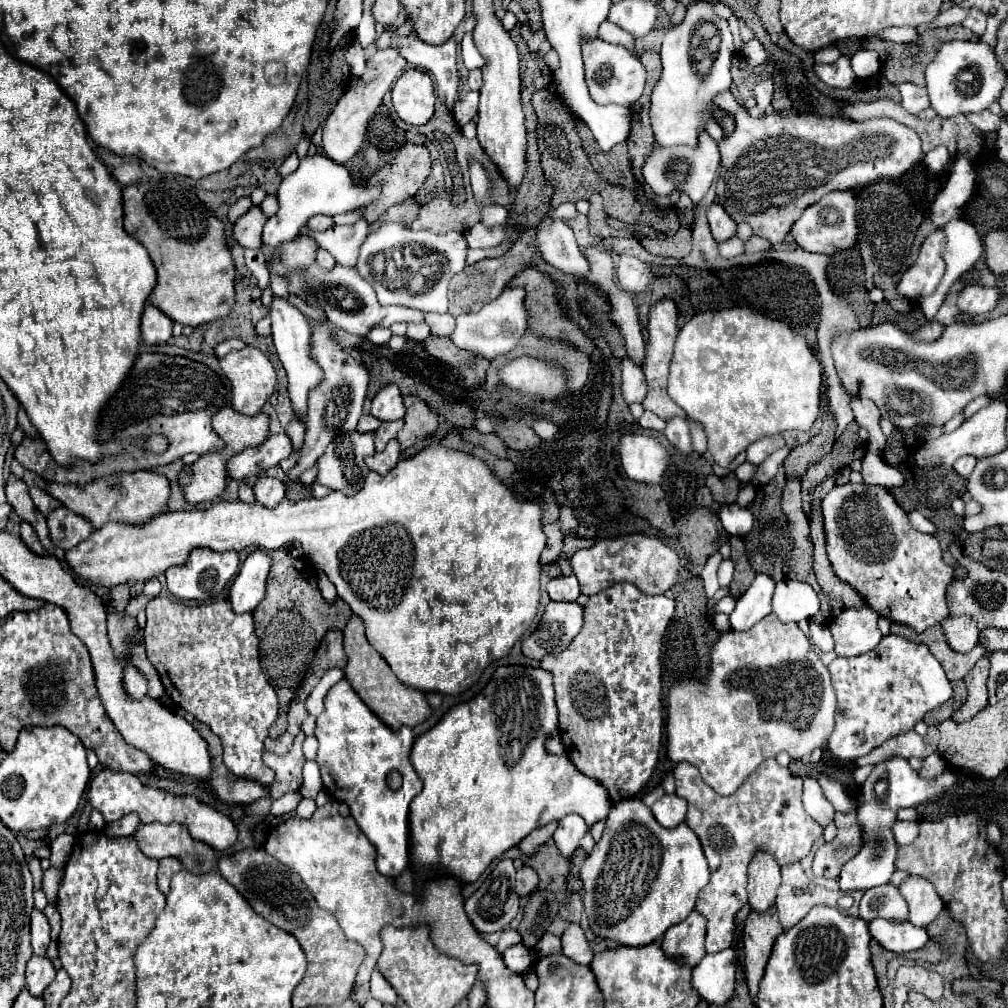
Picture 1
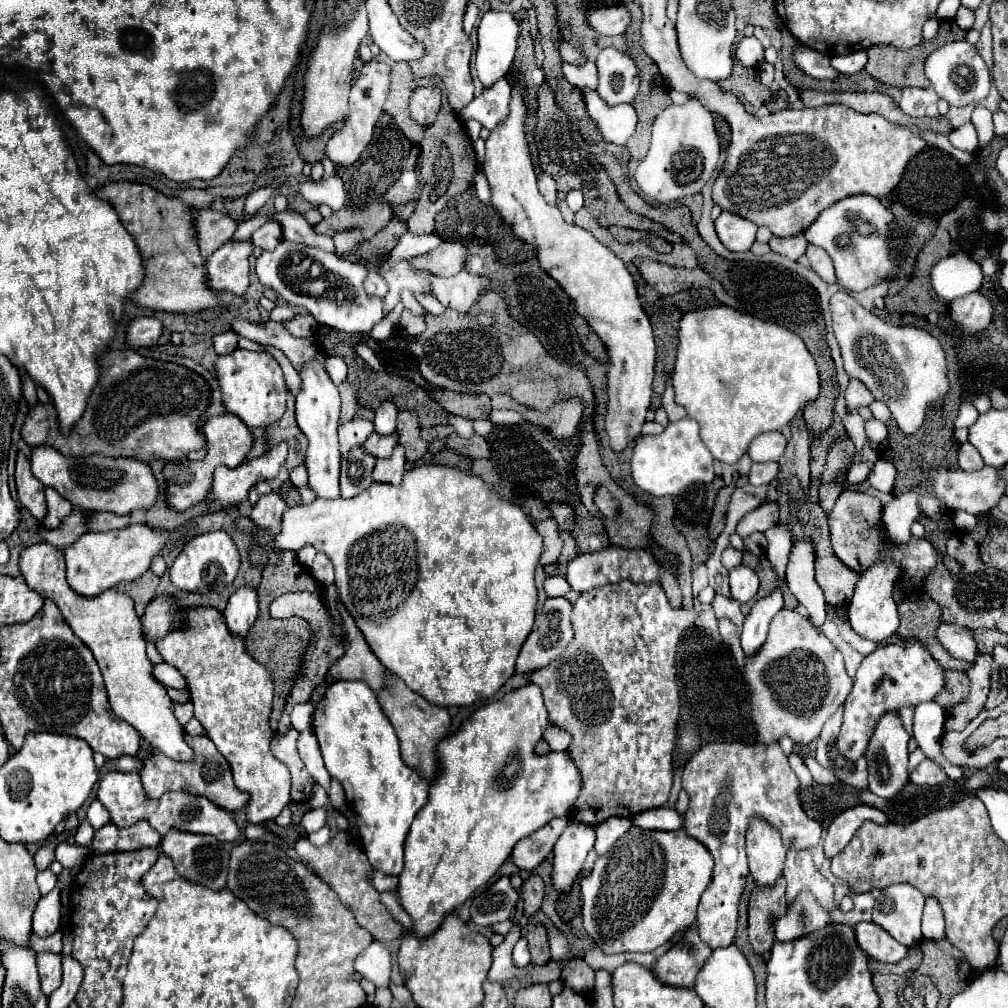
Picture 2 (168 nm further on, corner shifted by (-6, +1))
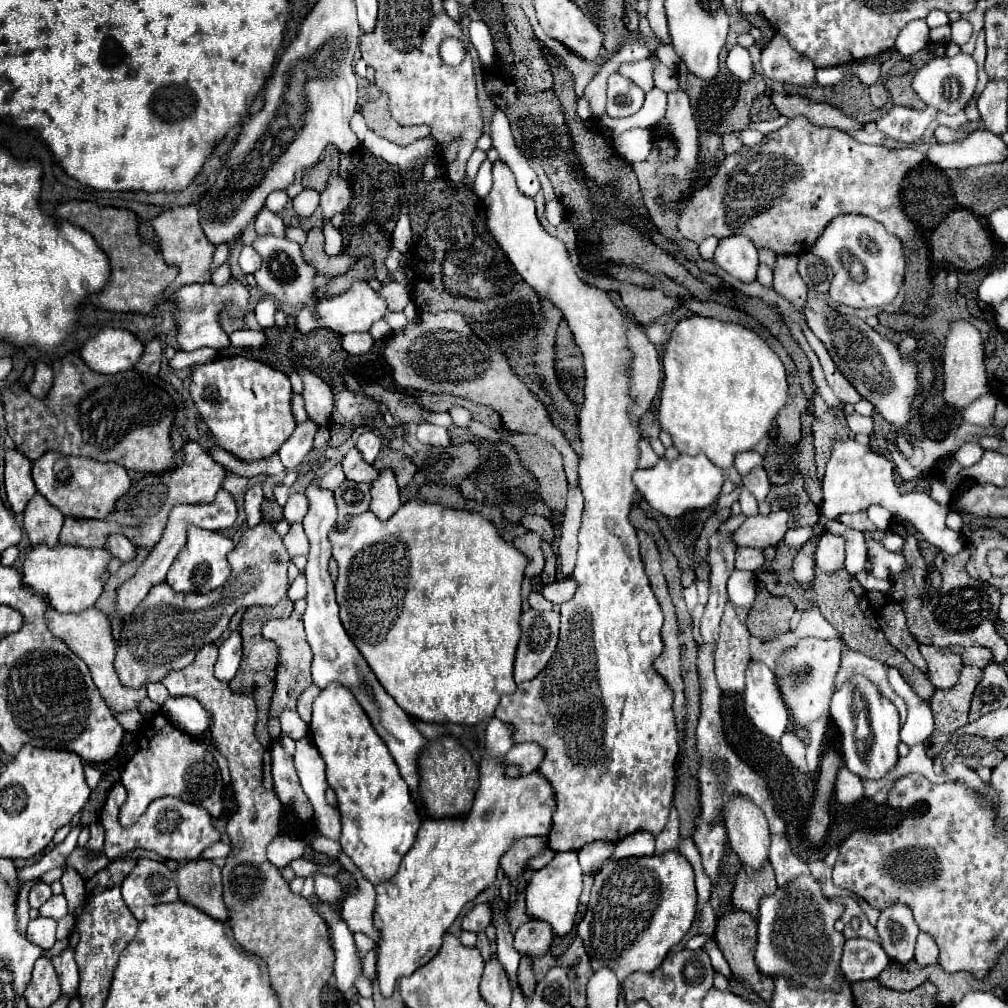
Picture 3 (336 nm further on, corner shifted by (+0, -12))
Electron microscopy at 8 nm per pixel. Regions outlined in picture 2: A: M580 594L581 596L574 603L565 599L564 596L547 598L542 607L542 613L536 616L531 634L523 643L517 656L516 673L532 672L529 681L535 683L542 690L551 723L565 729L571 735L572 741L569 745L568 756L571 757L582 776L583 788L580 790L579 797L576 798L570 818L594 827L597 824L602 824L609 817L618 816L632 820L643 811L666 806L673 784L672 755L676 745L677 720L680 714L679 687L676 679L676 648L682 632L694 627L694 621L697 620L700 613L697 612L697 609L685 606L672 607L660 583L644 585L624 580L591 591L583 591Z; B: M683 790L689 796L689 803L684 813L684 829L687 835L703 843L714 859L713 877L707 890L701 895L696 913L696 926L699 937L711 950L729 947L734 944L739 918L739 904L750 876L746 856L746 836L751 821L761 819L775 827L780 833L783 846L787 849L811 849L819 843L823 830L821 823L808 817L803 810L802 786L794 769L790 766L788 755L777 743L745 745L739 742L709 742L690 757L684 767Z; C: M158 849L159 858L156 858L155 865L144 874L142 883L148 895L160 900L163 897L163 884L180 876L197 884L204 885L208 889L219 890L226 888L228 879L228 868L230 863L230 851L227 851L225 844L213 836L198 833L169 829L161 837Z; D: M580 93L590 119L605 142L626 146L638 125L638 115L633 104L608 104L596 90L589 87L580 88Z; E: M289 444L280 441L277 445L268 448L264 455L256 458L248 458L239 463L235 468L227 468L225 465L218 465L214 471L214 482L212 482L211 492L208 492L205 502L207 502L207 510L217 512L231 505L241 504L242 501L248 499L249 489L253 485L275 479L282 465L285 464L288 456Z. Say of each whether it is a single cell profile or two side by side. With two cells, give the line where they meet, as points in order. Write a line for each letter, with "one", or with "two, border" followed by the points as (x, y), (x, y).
A: two, border (574, 603), (570, 614), (570, 623), (574, 632), (573, 640), (557, 658), (532, 672)
B: one
C: two, border (160, 852), (162, 851), (170, 858), (174, 868), (180, 875)
D: one
E: one

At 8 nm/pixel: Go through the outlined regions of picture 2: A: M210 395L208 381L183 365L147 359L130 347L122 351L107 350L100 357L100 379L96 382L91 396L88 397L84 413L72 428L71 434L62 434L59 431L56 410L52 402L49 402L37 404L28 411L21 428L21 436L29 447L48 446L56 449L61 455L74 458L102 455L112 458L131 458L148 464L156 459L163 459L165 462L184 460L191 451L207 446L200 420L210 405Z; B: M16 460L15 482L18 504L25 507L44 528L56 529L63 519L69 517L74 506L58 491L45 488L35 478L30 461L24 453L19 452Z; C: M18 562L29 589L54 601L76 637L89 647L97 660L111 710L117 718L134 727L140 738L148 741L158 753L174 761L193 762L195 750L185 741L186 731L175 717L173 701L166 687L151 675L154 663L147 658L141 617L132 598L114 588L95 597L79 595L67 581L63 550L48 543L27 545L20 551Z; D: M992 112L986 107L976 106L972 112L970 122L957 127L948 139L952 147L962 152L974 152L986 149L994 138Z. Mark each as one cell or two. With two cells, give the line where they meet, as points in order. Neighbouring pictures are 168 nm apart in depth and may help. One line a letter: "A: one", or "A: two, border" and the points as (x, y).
A: one
B: two, border (45, 488), (43, 493), (46, 514), (41, 522)
C: one
D: two, border (970, 122), (974, 126), (978, 149)

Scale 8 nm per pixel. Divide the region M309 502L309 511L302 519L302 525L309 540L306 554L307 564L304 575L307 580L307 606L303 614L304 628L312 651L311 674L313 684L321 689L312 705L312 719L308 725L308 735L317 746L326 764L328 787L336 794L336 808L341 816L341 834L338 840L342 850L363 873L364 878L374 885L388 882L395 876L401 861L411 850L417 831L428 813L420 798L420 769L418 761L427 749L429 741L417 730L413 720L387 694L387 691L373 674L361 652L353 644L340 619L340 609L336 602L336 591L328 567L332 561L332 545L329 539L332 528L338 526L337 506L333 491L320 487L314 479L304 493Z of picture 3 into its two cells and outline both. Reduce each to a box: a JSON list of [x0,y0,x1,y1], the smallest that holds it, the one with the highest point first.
[[302,479,430,819],[308,682,423,885]]

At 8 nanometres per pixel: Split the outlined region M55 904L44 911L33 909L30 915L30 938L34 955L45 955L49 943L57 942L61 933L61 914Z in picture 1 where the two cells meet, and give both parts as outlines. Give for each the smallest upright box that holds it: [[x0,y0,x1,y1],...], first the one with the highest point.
[[43,904,61,942],[30,909,51,955]]

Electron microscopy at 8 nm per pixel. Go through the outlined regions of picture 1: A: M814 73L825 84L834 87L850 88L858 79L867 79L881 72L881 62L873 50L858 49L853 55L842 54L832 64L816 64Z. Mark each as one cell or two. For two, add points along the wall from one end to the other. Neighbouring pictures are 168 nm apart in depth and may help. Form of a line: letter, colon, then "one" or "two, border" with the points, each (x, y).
A: two, border (850, 56), (849, 67), (857, 79)

